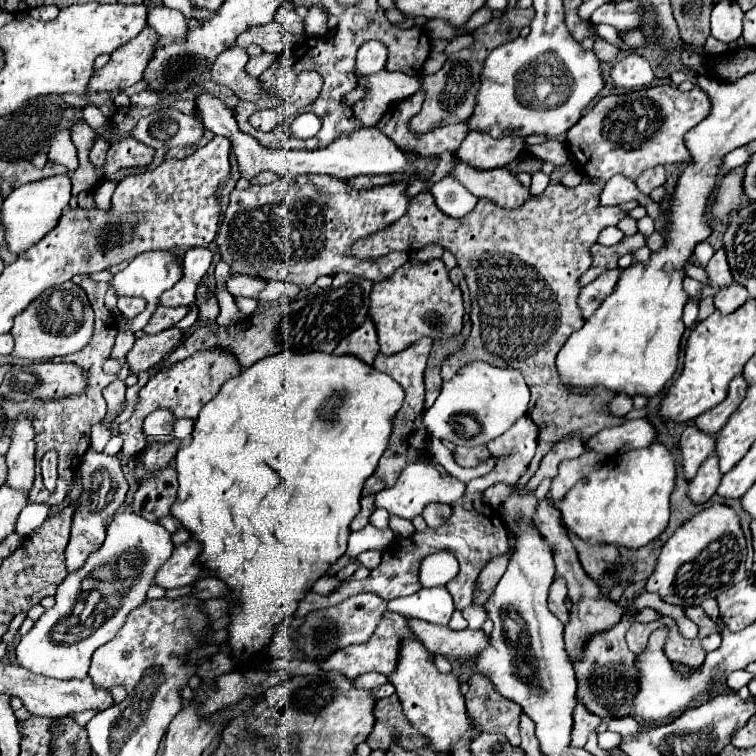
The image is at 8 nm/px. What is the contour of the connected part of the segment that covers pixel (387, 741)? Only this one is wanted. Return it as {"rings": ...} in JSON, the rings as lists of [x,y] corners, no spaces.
{"rings":[[[398,694],[376,700],[374,704],[374,728],[366,738],[372,750],[388,750],[392,742],[398,742],[404,750],[412,750],[412,744],[420,748],[420,732],[416,732],[400,708]]]}

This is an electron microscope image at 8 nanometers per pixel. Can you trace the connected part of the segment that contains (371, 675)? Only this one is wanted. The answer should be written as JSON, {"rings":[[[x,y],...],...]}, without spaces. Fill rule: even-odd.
{"rings":[[[368,672],[368,674],[362,674],[360,678],[354,678],[354,686],[364,688],[364,690],[370,690],[370,688],[380,686],[384,682],[388,682],[388,678],[384,674],[378,674],[378,672]]]}

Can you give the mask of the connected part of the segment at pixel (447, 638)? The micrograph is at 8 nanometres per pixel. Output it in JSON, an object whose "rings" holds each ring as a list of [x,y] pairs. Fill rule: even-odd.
{"rings":[[[408,620],[412,628],[416,628],[416,636],[426,650],[442,654],[446,658],[478,658],[480,652],[490,644],[490,636],[482,630],[460,630],[454,632],[450,628],[436,628],[436,624],[420,624],[418,620]]]}

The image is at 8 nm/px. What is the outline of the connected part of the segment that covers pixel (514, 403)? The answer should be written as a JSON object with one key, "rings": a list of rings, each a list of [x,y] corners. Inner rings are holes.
{"rings":[[[472,362],[464,366],[460,374],[456,374],[452,380],[446,380],[442,386],[444,388],[434,406],[424,412],[424,424],[428,424],[428,430],[432,430],[432,438],[450,440],[456,446],[480,446],[502,436],[510,426],[516,424],[518,418],[526,416],[530,402],[530,388],[526,386],[518,370],[496,368],[486,362]],[[460,414],[474,416],[482,424],[482,432],[472,438],[462,438],[460,434],[456,434],[452,422]]]}

